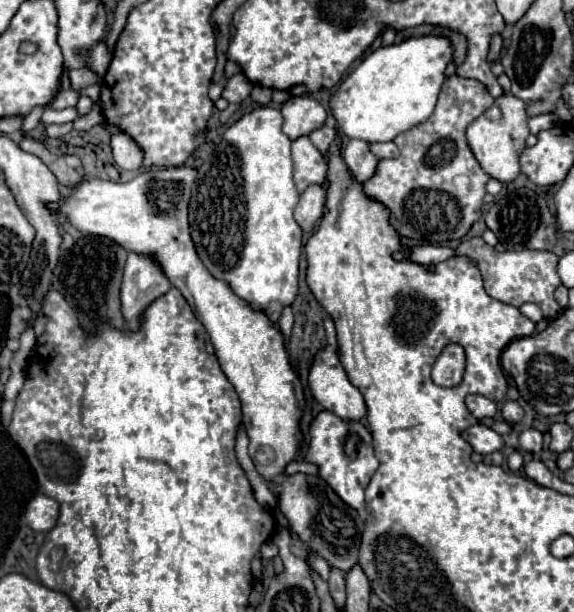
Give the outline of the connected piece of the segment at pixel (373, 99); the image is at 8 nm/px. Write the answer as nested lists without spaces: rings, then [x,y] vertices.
[[[413,37],[403,41],[401,45],[389,45],[379,47],[369,57],[361,61],[361,65],[339,85],[339,89],[331,95],[329,107],[337,121],[337,127],[349,137],[349,139],[361,139],[367,143],[379,143],[379,141],[393,141],[399,133],[425,123],[437,103],[439,89],[445,81],[445,67],[453,59],[453,47],[449,39],[445,37]]]

